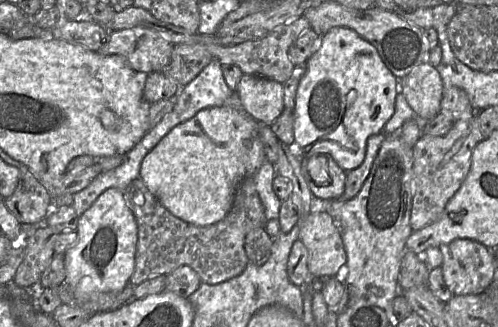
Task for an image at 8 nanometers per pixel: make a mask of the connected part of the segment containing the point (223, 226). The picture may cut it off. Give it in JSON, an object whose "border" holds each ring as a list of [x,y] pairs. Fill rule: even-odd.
{"border":[[[252,176],[239,185],[228,215],[211,226],[192,225],[174,216],[150,192],[142,178],[127,186],[124,198],[138,225],[135,269],[130,278],[134,286],[155,276],[168,275],[181,266],[190,266],[206,284],[218,284],[237,277],[249,263],[244,248],[246,235],[254,228],[265,228],[268,222]]]}

